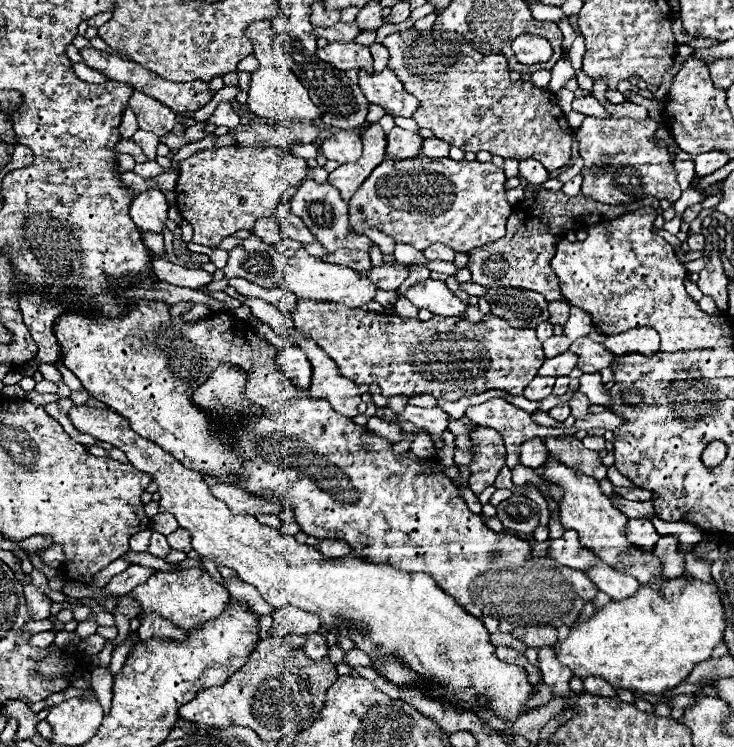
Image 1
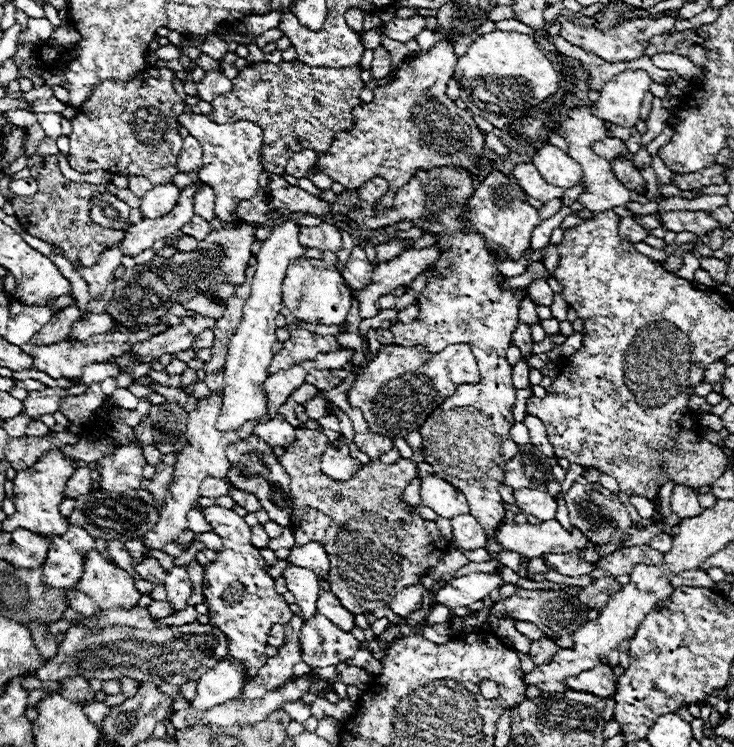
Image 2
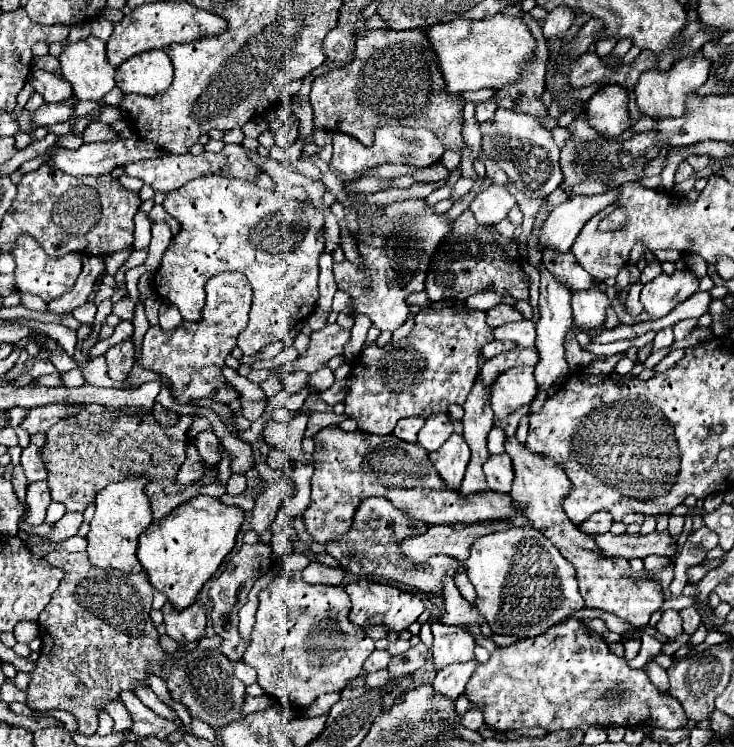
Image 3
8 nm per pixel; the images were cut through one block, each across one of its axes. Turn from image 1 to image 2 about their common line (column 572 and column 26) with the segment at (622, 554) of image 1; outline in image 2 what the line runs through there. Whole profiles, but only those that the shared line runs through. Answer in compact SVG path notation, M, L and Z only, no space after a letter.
M50 450L42 454L34 466L20 470L14 478L14 498L12 498L16 512L2 522L2 530L14 532L16 528L24 528L38 536L62 536L68 530L68 520L58 512L58 506L64 500L62 494L64 482L68 482L68 476L74 470L76 470L74 462L62 458L58 450Z

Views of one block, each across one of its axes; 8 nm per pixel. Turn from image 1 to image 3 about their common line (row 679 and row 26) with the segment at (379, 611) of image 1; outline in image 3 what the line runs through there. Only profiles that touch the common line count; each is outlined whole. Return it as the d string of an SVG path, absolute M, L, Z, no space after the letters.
M496 14L484 20L456 18L446 24L436 24L424 30L428 42L438 60L446 90L460 94L464 90L480 88L502 88L510 82L520 80L522 64L532 58L536 40L532 38L528 26L520 18Z

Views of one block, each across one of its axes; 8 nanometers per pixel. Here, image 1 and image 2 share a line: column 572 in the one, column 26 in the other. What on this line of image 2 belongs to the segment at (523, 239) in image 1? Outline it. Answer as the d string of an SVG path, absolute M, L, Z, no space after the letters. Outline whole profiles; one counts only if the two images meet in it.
M46 156L46 158L48 158L48 164L38 170L38 178L36 178L38 192L32 196L20 196L12 200L16 218L22 224L22 228L34 238L62 246L72 264L92 266L98 262L98 256L104 248L118 244L124 238L122 230L102 228L100 224L92 222L88 216L90 196L104 192L104 185L70 182L62 176L58 168L58 158L56 156Z

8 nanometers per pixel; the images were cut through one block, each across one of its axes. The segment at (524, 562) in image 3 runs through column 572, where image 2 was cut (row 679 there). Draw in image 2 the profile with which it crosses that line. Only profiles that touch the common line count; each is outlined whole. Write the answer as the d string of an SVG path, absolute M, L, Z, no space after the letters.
M604 658L600 668L592 668L588 672L582 672L580 676L568 680L568 688L570 690L578 690L578 692L592 692L596 696L608 698L610 694L616 692L616 680L614 680L614 672L608 666L608 660Z

